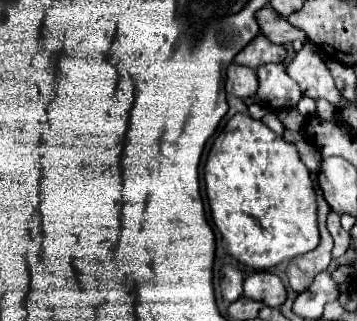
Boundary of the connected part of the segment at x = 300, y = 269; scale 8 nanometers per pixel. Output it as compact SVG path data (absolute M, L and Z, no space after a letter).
M319 192L317 194L317 204L319 204L319 232L321 232L321 242L315 250L311 250L309 254L303 254L303 256L297 256L289 262L287 266L287 278L289 278L289 284L291 288L301 294L309 288L311 280L327 270L329 262L331 262L331 248L333 248L333 240L331 240L331 234L327 232L325 228L325 216L329 214L329 204L325 202L323 194Z

